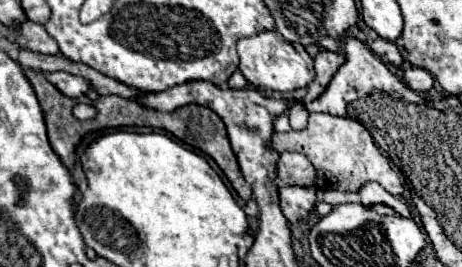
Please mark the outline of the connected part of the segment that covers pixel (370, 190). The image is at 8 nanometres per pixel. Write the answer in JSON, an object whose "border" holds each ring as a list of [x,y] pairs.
{"border":[[[366,183],[366,185],[362,185],[362,189],[358,191],[358,195],[362,197],[362,203],[364,203],[366,207],[372,207],[372,205],[376,205],[376,203],[384,203],[384,205],[396,209],[402,217],[408,217],[408,219],[412,217],[412,213],[408,211],[406,203],[400,201],[398,197],[390,195],[390,193],[388,193],[382,185],[378,185],[378,183]]]}

